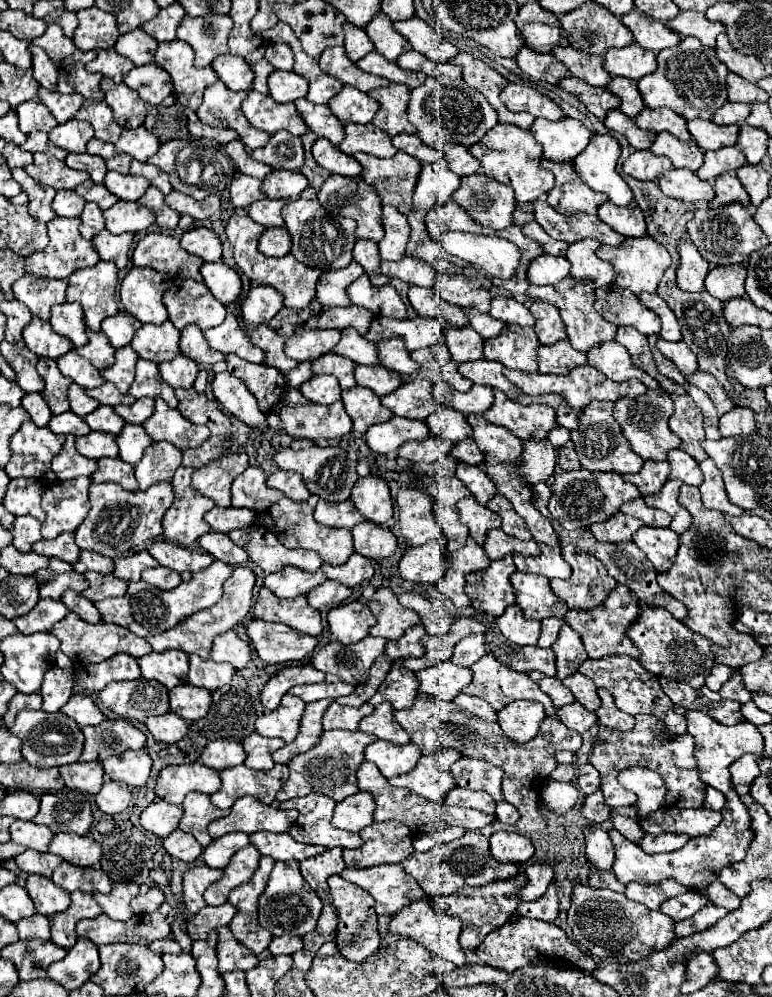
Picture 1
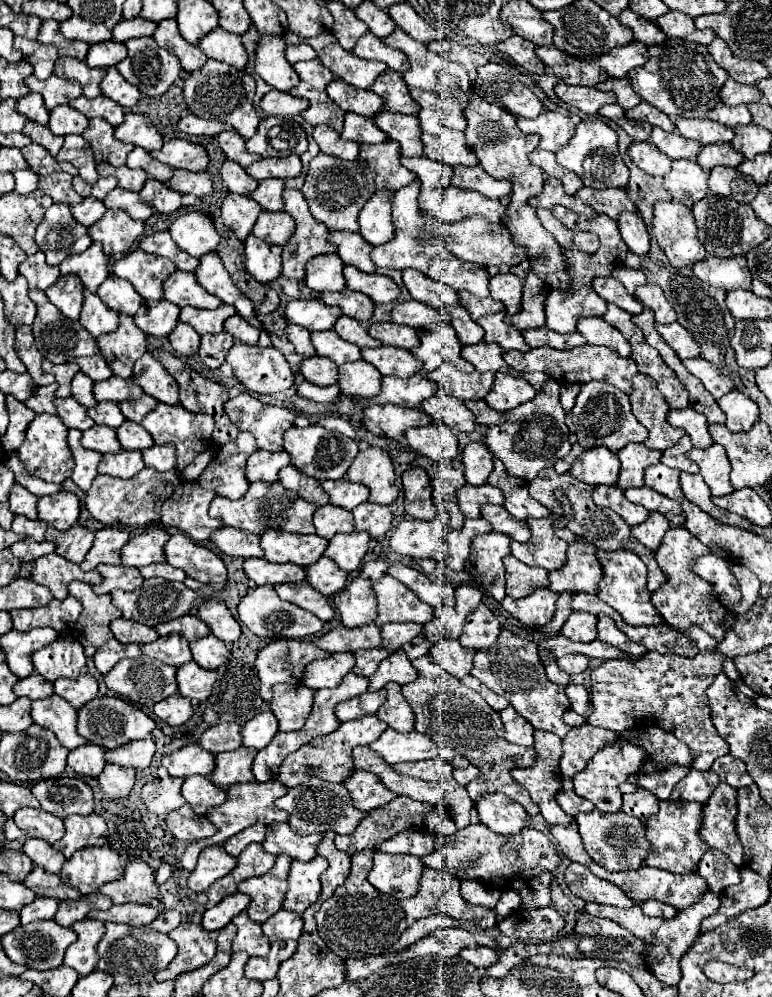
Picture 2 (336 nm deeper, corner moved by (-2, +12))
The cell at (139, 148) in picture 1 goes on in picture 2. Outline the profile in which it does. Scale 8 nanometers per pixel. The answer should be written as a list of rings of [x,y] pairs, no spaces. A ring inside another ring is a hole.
[[[128,112],[124,118],[124,124],[116,126],[114,136],[120,142],[128,142],[128,144],[144,148],[146,152],[152,152],[162,146],[160,132],[152,124],[152,120],[148,120],[148,116],[144,116],[144,114]]]

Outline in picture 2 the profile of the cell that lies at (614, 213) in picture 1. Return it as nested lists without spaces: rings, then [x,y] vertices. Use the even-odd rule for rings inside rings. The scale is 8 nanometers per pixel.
[[[582,188],[574,194],[578,200],[582,200],[586,206],[590,206],[596,214],[606,214],[612,220],[618,220],[620,212],[636,212],[636,206],[628,200],[628,194],[624,188],[608,188],[608,190],[596,190],[596,188]]]

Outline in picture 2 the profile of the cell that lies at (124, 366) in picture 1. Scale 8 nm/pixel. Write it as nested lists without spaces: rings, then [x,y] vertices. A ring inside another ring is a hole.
[[[122,314],[118,320],[118,328],[110,334],[102,334],[98,338],[100,354],[114,370],[116,376],[130,378],[134,362],[148,350],[146,334],[140,332],[130,314]]]

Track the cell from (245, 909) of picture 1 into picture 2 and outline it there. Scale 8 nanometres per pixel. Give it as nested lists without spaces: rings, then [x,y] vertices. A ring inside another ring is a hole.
[[[278,856],[274,868],[260,878],[246,878],[238,884],[238,890],[248,894],[252,902],[248,904],[246,912],[256,922],[266,922],[272,914],[282,908],[282,900],[288,890],[288,870],[290,870],[290,856]]]

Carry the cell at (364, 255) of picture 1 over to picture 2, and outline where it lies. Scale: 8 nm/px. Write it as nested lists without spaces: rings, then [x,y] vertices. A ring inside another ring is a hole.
[[[330,232],[328,242],[338,246],[338,256],[344,260],[344,264],[356,266],[368,274],[374,272],[374,262],[370,260],[372,246],[356,232]]]

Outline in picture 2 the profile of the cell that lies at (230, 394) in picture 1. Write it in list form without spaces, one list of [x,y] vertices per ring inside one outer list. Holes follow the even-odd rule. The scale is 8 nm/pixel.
[[[248,392],[230,398],[224,404],[224,412],[228,414],[230,422],[238,426],[238,430],[250,432],[256,438],[258,450],[266,452],[282,450],[282,434],[294,426],[298,416],[296,410],[264,404]]]

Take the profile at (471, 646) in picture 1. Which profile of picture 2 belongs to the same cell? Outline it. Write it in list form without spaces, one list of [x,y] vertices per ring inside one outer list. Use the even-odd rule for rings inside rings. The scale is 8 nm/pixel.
[[[478,604],[470,612],[470,616],[464,624],[464,632],[458,640],[460,640],[460,644],[464,644],[464,648],[480,650],[480,648],[492,646],[496,642],[498,634],[500,634],[498,618],[490,612],[490,608],[486,604]]]

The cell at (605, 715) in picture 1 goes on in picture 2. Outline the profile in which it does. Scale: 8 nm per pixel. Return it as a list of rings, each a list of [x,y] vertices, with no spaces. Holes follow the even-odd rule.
[[[618,740],[616,744],[606,746],[604,750],[600,750],[600,752],[588,762],[588,766],[572,778],[572,782],[574,782],[574,792],[576,792],[578,796],[590,800],[590,802],[592,802],[598,810],[602,810],[602,812],[618,812],[620,806],[622,806],[622,792],[620,792],[618,784],[626,782],[626,778],[628,778],[630,774],[634,774],[634,772],[642,766],[642,760],[644,760],[644,752],[640,752],[640,748]]]

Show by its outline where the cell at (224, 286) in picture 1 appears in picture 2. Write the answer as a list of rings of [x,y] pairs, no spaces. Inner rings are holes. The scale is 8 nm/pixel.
[[[208,252],[206,256],[200,258],[200,266],[194,270],[196,280],[200,282],[200,286],[214,294],[216,298],[220,298],[222,302],[234,306],[238,310],[238,314],[242,318],[254,318],[254,304],[252,300],[248,300],[230,280],[230,274],[226,272],[222,260],[218,258],[218,254]]]

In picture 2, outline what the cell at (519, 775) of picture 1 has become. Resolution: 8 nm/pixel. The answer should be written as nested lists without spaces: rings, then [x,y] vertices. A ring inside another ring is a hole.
[[[430,656],[412,660],[412,666],[418,670],[418,678],[410,684],[404,684],[402,694],[416,714],[416,732],[428,734],[436,742],[436,746],[448,746],[456,750],[478,768],[476,780],[472,780],[466,786],[470,798],[476,800],[480,792],[502,792],[504,796],[518,802],[528,812],[528,816],[536,816],[536,804],[532,802],[528,792],[520,788],[520,784],[516,784],[516,780],[510,774],[514,768],[528,768],[536,752],[532,752],[532,748],[508,744],[502,738],[504,726],[500,724],[498,712],[492,710],[474,690],[468,690],[452,674],[434,664]]]

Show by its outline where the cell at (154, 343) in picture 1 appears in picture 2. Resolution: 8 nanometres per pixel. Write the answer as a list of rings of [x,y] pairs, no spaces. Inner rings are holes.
[[[144,300],[140,310],[134,314],[134,324],[150,336],[168,336],[172,326],[178,324],[180,308],[168,300]]]

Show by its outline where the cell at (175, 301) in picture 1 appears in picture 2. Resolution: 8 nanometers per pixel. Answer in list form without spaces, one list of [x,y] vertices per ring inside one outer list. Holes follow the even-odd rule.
[[[176,270],[168,276],[164,282],[164,298],[172,304],[178,304],[180,308],[192,306],[192,308],[218,308],[222,302],[216,300],[216,296],[208,294],[198,282],[196,276],[190,272]]]

